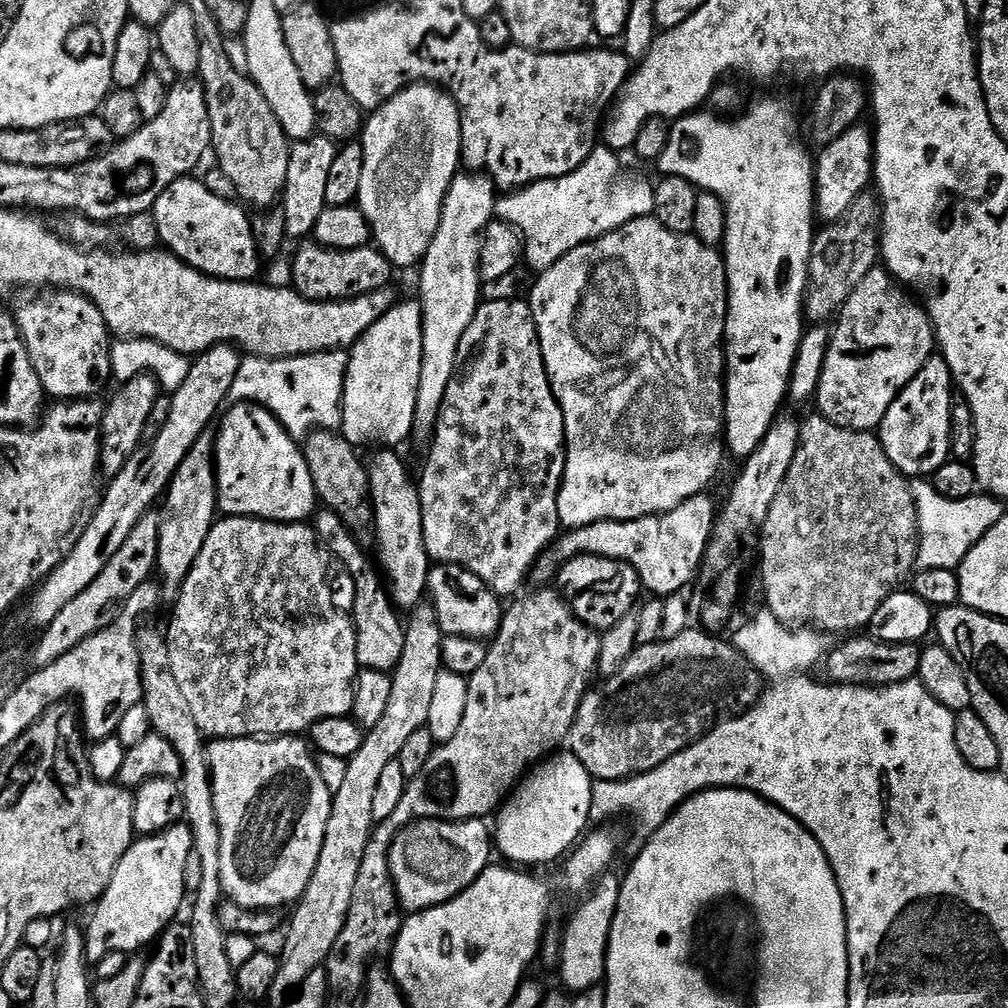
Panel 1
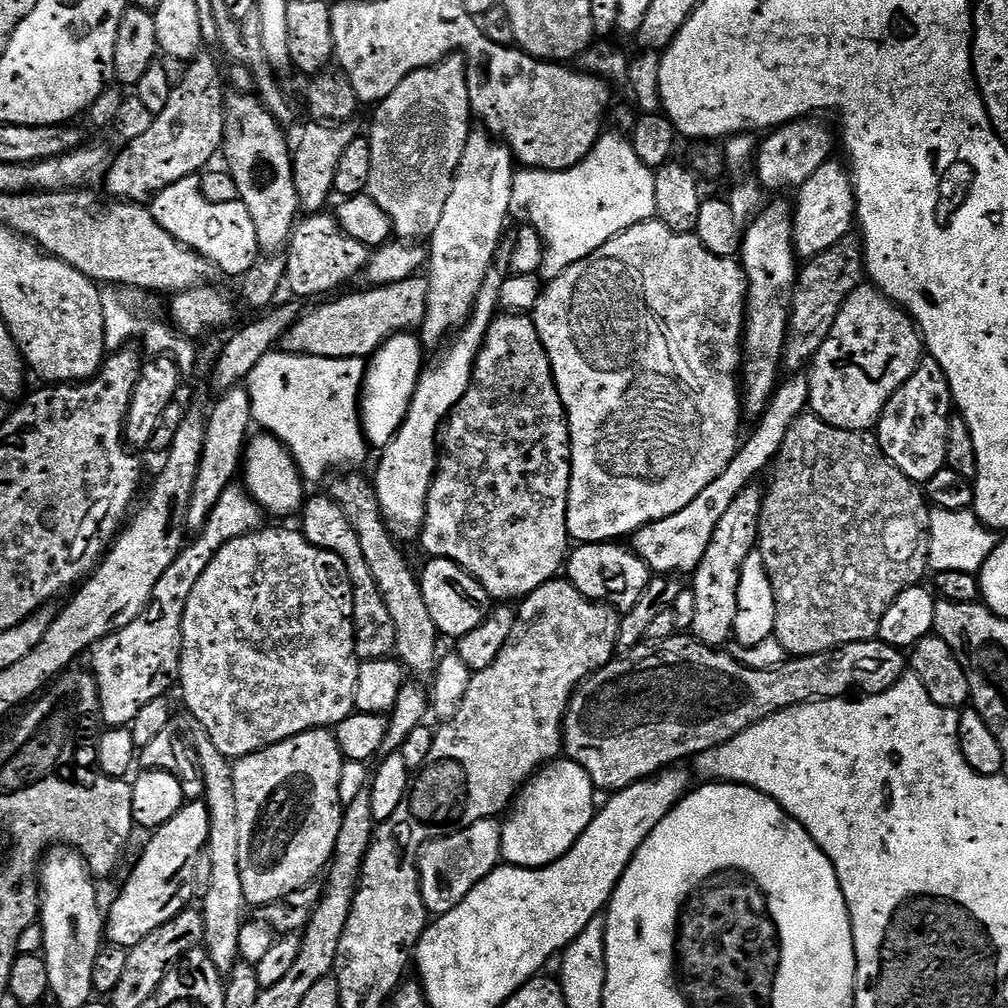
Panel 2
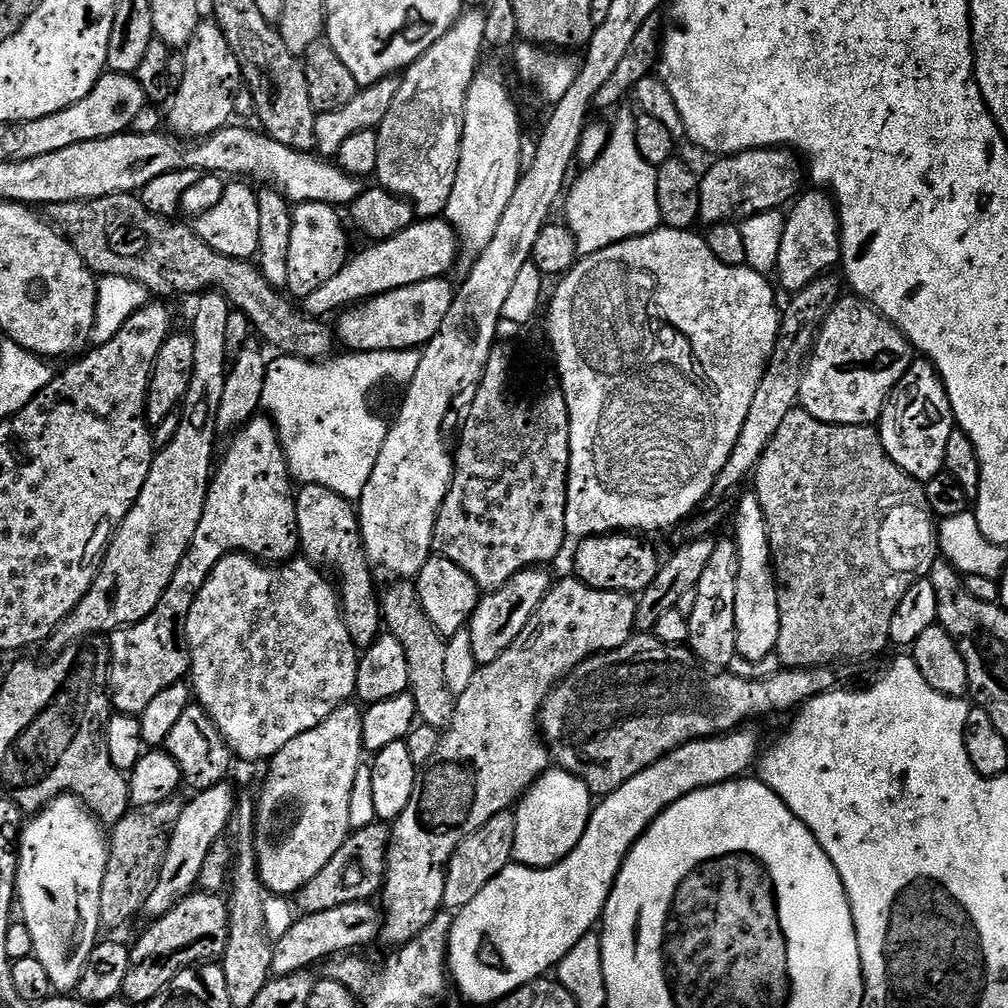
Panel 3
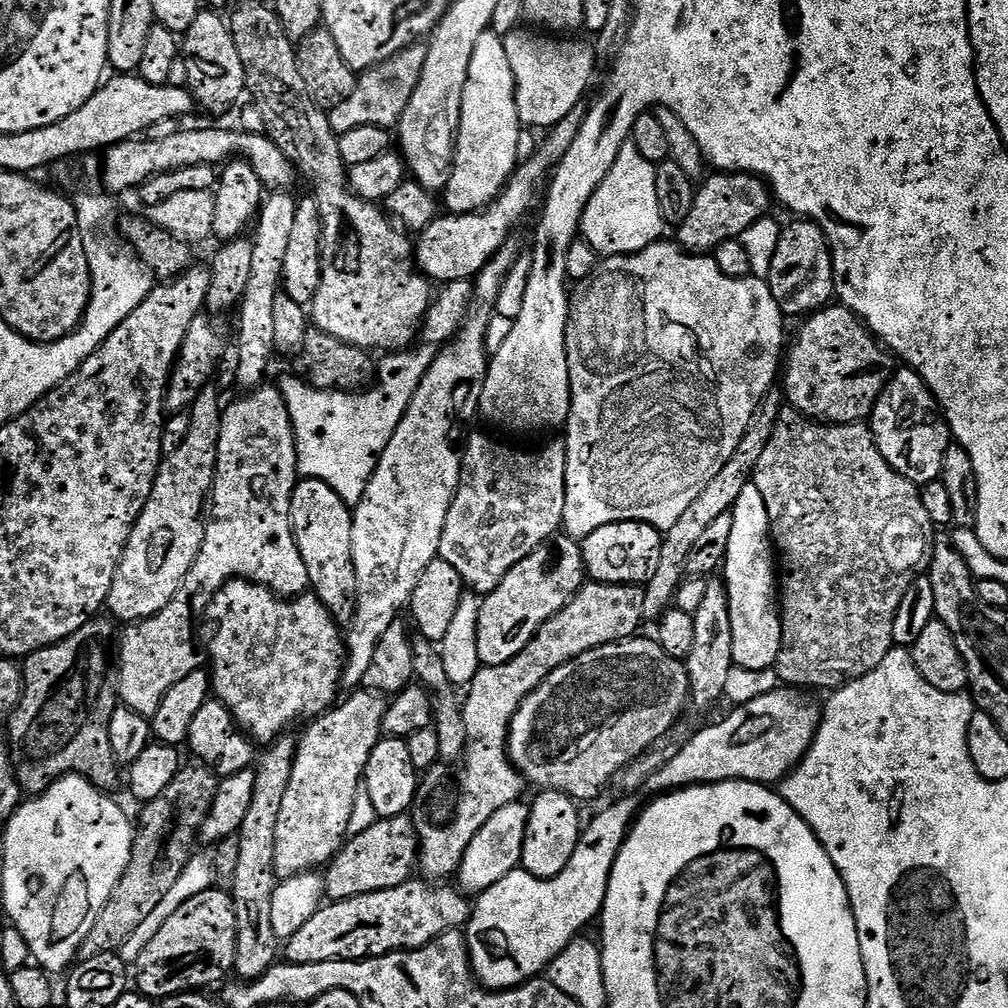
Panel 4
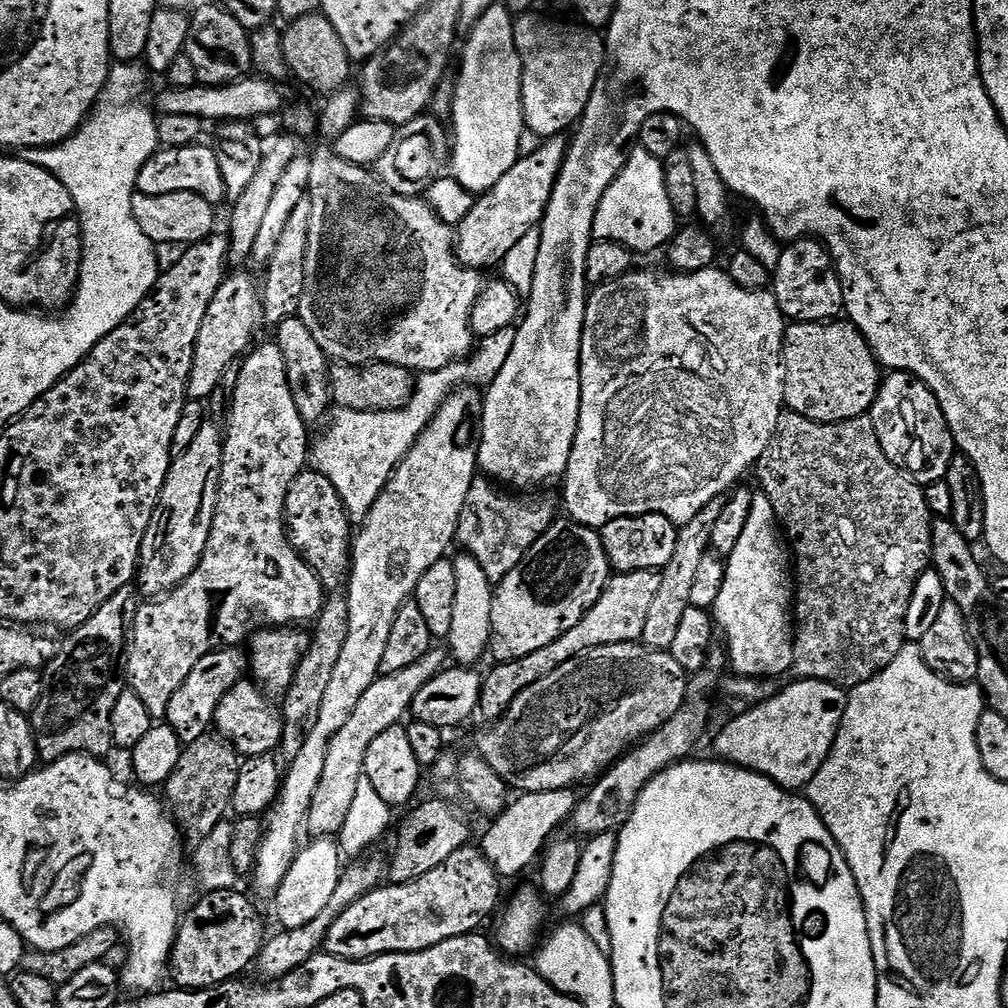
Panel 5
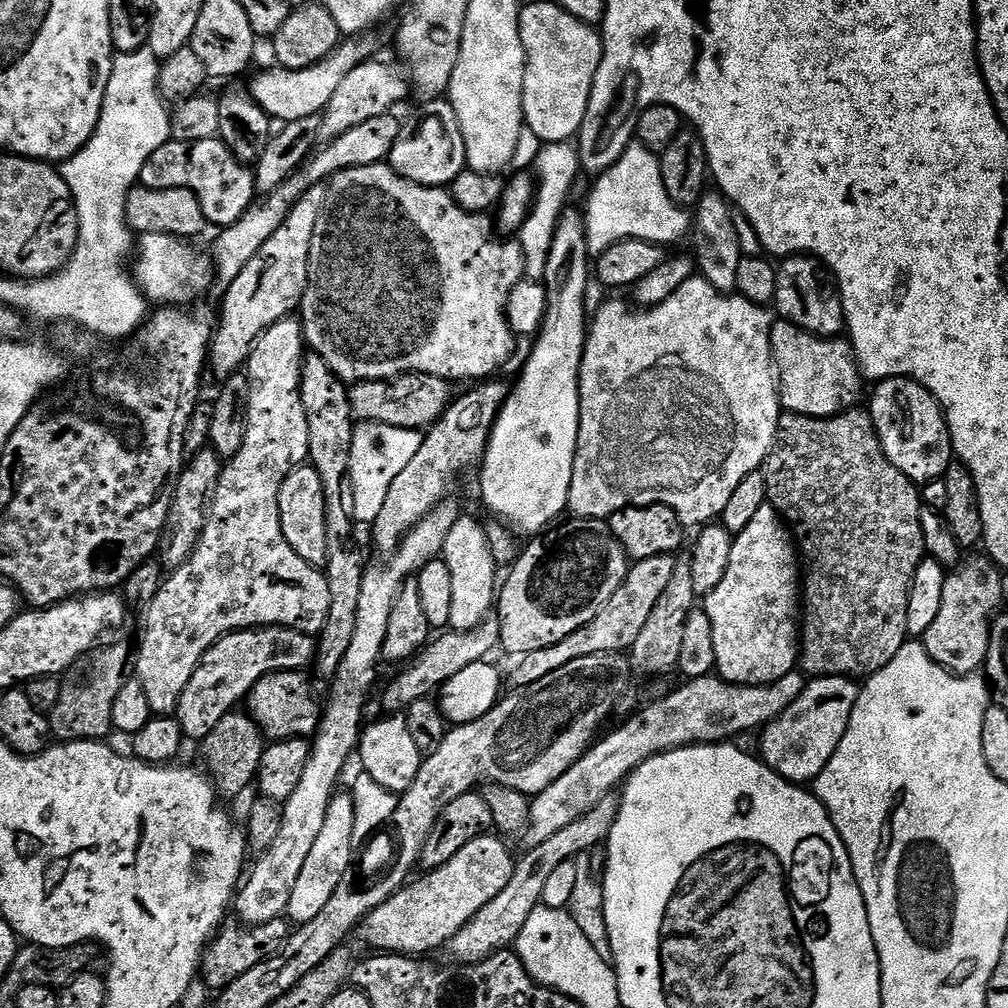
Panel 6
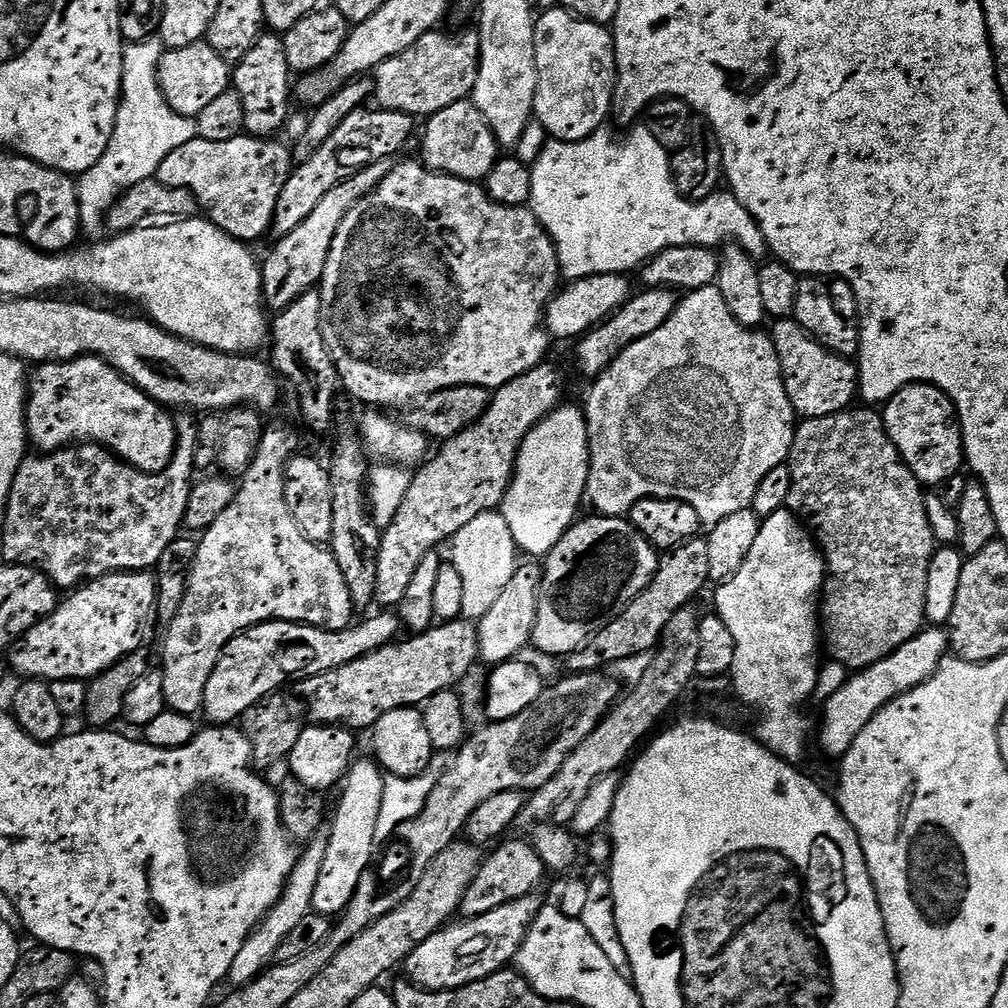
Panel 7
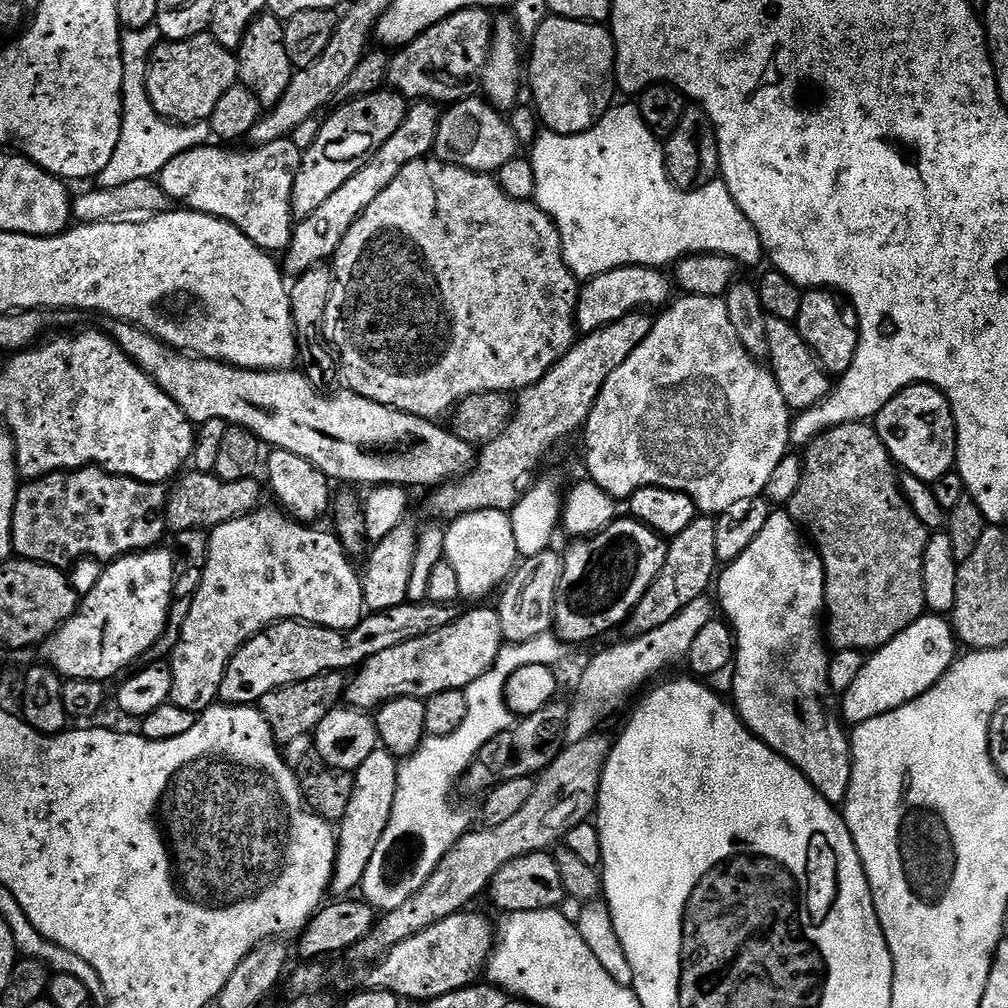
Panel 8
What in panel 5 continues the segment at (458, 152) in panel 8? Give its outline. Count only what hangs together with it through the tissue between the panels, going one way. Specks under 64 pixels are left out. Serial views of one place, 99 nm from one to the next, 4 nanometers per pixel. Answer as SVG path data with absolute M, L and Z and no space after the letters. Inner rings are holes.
M425 114L397 127L394 143L382 158L378 158L374 171L386 187L394 190L394 194L420 198L434 181L440 179L449 160L450 140L445 123L435 115Z

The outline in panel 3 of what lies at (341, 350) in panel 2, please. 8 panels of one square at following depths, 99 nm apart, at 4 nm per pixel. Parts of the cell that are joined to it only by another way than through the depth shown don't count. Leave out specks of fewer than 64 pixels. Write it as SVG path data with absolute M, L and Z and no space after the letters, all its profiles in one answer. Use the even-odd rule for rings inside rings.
M441 278L439 280L427 280L426 282L414 282L414 286L402 286L398 290L390 290L386 294L381 296L374 296L371 300L365 300L355 306L349 307L347 311L339 317L340 325L335 325L334 332L340 340L345 344L345 349L351 350L352 352L401 352L407 348L415 348L417 350L423 349L432 339L434 334L438 334L438 330L442 330L442 322L446 322L446 314L450 314L450 306L453 305L453 298L455 296L455 285L451 284L451 279Z

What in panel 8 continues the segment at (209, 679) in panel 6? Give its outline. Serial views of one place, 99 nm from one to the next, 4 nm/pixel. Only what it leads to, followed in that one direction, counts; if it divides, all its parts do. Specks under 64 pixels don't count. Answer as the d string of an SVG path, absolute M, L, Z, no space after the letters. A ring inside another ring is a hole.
M405 602L390 606L390 610L368 612L353 628L347 628L344 632L299 620L281 620L270 624L236 649L224 670L219 699L228 706L252 706L278 686L320 676L323 672L355 669L374 654L390 650L390 646L398 646L402 642L410 642L414 638L440 630L453 621L452 610L452 604Z

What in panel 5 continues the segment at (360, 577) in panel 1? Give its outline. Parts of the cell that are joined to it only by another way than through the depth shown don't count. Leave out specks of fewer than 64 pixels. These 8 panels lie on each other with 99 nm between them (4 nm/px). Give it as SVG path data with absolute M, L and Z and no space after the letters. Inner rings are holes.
M315 470L302 471L298 478L294 478L286 494L284 527L292 547L307 562L310 570L314 570L325 593L339 593L347 585L352 571L350 549L354 543L354 528L349 521L348 510L338 490L334 490L330 478Z

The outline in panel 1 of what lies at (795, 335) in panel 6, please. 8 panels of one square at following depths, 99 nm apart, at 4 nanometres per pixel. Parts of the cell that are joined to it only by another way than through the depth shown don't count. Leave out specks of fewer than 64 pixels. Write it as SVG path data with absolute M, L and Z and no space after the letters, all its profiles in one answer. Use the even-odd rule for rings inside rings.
M877 266L870 270L870 274L866 274L866 278L862 278L858 290L850 294L835 324L836 329L833 327L830 332L828 353L822 366L822 378L814 404L820 407L817 408L819 415L832 424L859 432L879 429L896 395L915 378L918 370L922 370L924 363L934 354L937 342L932 320L927 311L897 283L891 272Z

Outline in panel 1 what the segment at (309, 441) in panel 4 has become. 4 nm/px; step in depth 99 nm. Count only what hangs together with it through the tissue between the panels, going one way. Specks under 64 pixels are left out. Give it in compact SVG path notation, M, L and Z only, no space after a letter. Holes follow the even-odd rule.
M315 352L309 356L291 356L289 360L267 360L249 355L241 359L228 400L259 404L280 417L280 425L297 438L307 438L317 430L340 427L344 409L344 375L348 372L348 352Z

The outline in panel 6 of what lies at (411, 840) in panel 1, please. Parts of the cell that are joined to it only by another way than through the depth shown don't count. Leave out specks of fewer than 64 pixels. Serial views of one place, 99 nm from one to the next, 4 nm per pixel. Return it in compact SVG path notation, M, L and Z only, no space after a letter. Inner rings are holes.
M793 670L790 674L786 674L786 678L778 678L776 684L729 684L727 680L720 679L716 674L684 682L677 692L672 692L669 696L646 705L637 716L630 717L621 728L610 733L605 740L602 738L593 743L592 747L585 752L584 757L569 772L562 774L562 778L558 778L550 786L546 786L544 792L536 793L532 800L528 826L522 836L525 844L523 847L528 850L537 848L542 842L546 842L546 838L551 838L552 835L558 834L558 830L570 826L570 822L578 822L582 814L594 810L594 806L598 806L602 798L606 798L613 790L619 789L637 766L658 754L675 748L689 748L692 744L732 742L737 739L735 736L740 736L743 732L754 731L755 733L763 729L764 725L769 724L771 720L777 720L802 694L805 683L805 673L800 670Z

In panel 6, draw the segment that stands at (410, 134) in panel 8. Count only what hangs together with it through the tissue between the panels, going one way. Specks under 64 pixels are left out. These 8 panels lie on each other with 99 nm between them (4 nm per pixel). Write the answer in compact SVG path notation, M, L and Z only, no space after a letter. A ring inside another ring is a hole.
M322 182L311 183L310 187L296 202L291 205L288 216L282 226L271 235L271 238L263 244L261 250L246 264L238 278L225 287L222 310L213 333L210 345L210 368L223 374L235 373L247 361L253 346L271 324L291 317L297 311L303 301L305 286L308 284L310 244L313 241L314 228L318 218L325 208L325 200L328 197L327 185Z

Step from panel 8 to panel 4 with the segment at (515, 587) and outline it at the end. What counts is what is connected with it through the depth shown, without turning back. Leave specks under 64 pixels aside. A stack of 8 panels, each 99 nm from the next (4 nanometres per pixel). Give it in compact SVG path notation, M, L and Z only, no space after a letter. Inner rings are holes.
M356 690L351 693L352 696L348 701L337 703L328 709L323 716L317 716L311 721L312 724L305 732L304 737L301 735L296 748L296 761L294 762L294 774L290 774L290 786L286 788L286 795L282 798L282 811L278 814L278 830L276 831L276 841L274 842L274 858L276 859L277 877L287 878L297 875L301 872L319 869L321 866L327 865L332 857L340 851L342 841L348 836L347 823L350 822L351 810L355 806L356 795L362 789L362 777L366 770L366 762L370 758L370 754L374 750L374 746L382 738L382 725L384 723L384 715L388 709L389 701L385 699L379 692L371 690Z

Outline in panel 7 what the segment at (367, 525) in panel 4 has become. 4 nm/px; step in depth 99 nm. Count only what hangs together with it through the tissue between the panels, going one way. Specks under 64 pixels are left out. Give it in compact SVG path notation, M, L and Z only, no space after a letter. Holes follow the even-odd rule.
M297 859L294 868L287 877L285 887L281 893L280 899L268 910L257 928L250 932L244 939L244 946L238 952L234 962L231 963L231 970L228 975L235 987L248 984L269 965L273 959L272 954L283 945L289 932L294 930L295 926L301 922L302 918L309 915L312 904L312 894L314 886L317 884L318 874L320 873L319 861L317 859L304 860Z

